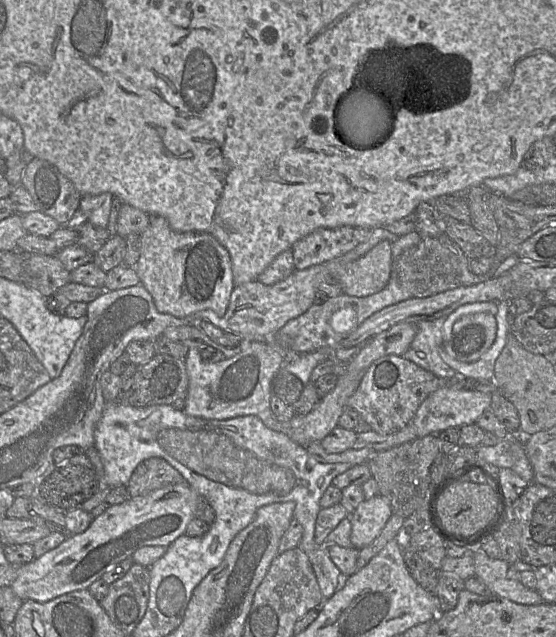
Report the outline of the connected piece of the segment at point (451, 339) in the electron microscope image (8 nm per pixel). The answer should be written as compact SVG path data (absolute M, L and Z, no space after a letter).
M496 301L464 304L450 313L443 324L442 347L453 359L473 363L492 346L496 338Z

